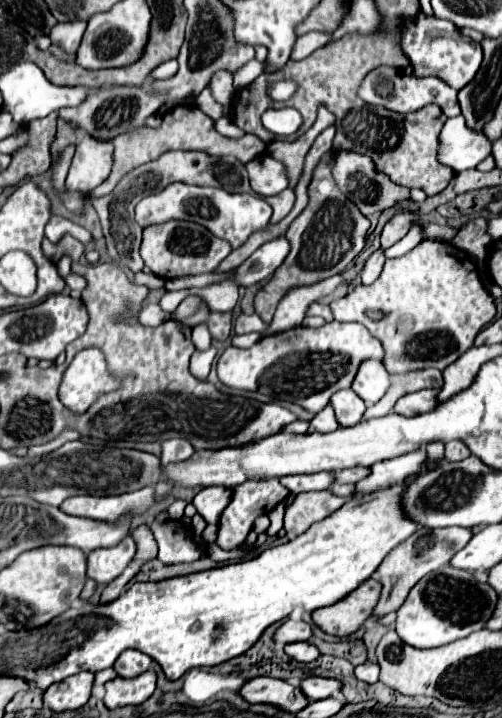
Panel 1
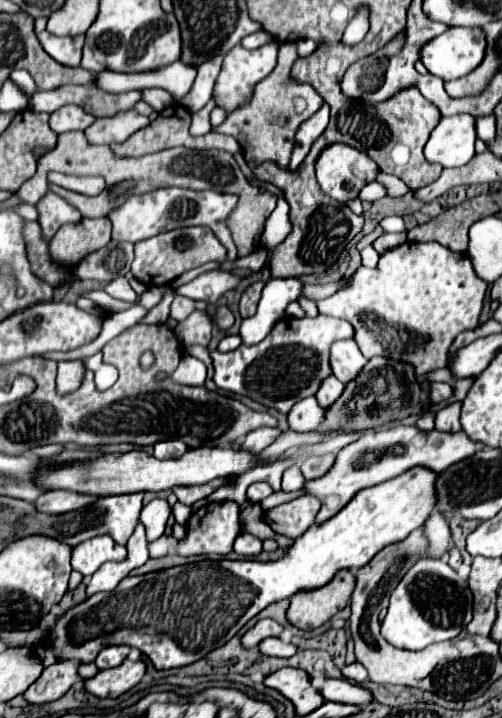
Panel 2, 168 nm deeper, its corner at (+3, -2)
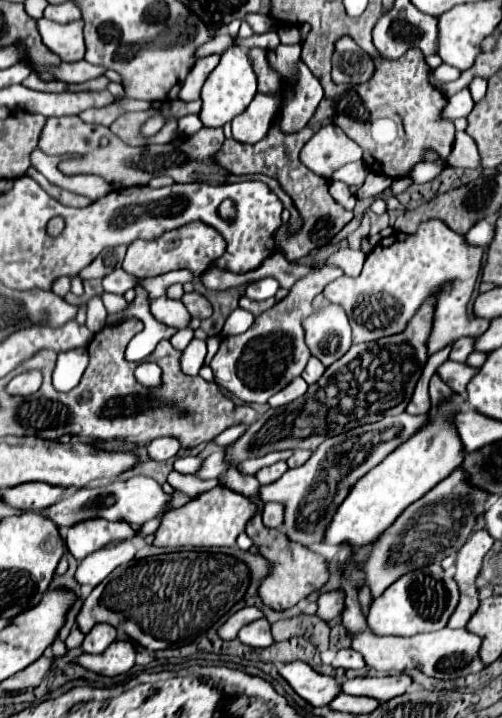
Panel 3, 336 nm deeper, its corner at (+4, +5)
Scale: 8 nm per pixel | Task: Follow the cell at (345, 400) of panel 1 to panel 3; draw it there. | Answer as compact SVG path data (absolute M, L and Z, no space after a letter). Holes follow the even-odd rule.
M310 357L306 369L302 371L302 379L304 379L306 383L316 383L316 381L322 377L322 371L324 371L324 369L326 369L326 367L324 367L316 357Z

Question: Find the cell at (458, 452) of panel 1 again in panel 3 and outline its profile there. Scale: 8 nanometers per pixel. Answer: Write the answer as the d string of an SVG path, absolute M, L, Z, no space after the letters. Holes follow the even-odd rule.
M434 373L434 377L430 379L430 389L428 389L428 393L430 393L432 405L438 405L440 401L444 401L446 397L450 397L450 395L452 395L450 387L448 387L446 383L442 383L442 379L440 379L440 375L438 375L438 373Z

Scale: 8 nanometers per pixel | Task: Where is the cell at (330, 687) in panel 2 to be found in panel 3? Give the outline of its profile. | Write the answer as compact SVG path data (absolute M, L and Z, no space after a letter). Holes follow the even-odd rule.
M406 673L394 675L394 677L356 677L356 679L344 679L342 691L348 695L366 695L374 697L378 701L394 699L412 685L412 677Z

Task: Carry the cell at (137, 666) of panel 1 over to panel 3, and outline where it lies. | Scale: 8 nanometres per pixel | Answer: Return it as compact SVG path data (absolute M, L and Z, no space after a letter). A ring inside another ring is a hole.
M96 623L90 633L84 635L82 649L86 653L102 653L112 641L116 641L116 629L108 623Z

